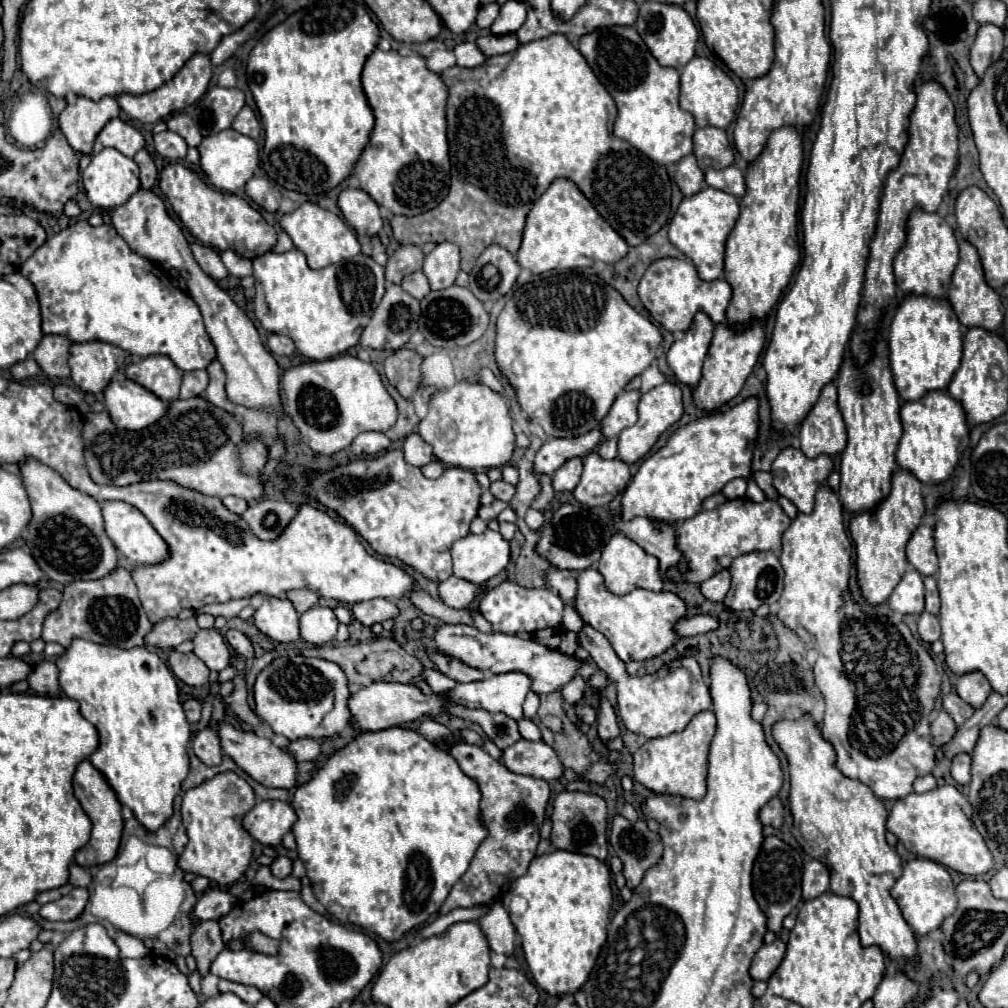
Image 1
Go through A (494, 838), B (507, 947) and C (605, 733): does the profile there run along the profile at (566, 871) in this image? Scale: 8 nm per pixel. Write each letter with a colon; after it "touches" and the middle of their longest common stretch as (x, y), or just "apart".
A: touches (517, 878)
B: touches (514, 928)
C: apart

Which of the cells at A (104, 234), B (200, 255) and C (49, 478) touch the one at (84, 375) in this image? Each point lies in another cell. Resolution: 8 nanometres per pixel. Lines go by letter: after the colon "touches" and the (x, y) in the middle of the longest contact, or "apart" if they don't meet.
A: touches (104, 342)
B: apart
C: apart

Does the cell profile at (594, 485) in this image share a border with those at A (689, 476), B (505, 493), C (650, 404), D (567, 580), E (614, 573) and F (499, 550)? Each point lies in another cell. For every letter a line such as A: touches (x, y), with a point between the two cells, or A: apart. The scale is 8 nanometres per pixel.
A: touches (626, 485)
B: apart
C: touches (623, 461)
D: apart
E: apart
F: apart

